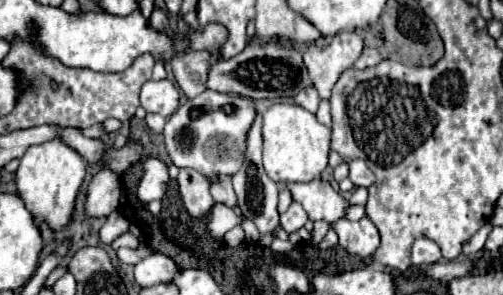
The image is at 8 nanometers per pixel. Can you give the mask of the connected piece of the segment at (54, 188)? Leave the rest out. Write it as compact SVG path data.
M51 140L41 146L31 146L21 158L21 166L17 170L17 190L21 200L31 210L35 224L47 224L53 232L63 230L73 220L75 198L85 178L85 162L73 150L67 148L61 140Z

